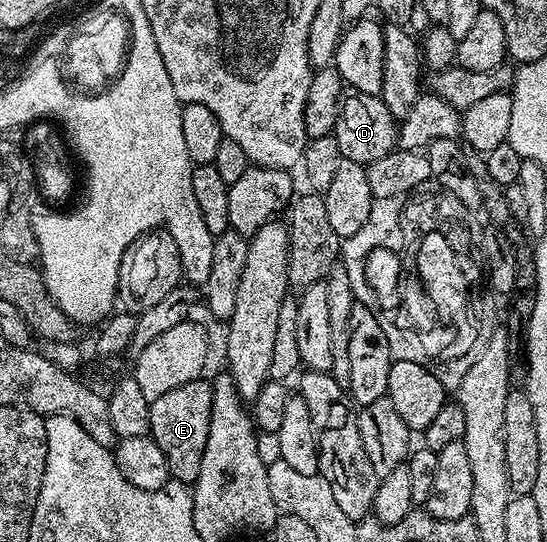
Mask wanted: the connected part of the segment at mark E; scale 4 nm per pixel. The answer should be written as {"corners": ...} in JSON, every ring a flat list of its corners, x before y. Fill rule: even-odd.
{"corners":[[198,379,183,383,183,387,175,387,167,391,167,395,159,395,159,399,149,402,149,436,159,443,159,451,167,455,169,475,174,482,196,481,199,467,203,467,203,451,207,447,207,431,211,427,212,394,212,384,208,380]]}

